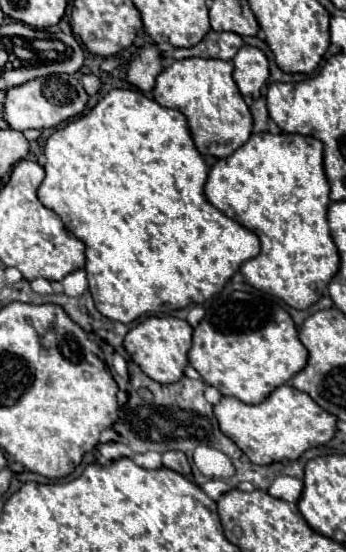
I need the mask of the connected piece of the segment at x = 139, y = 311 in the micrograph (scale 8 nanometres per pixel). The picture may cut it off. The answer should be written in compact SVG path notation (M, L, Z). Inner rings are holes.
M114 89L106 97L102 97L98 101L98 105L94 109L90 109L86 115L56 129L50 135L50 139L46 141L44 155L46 155L46 165L44 165L46 177L44 177L42 185L38 187L38 199L44 207L52 209L80 241L84 241L84 245L86 245L86 267L84 269L88 273L88 283L90 283L90 293L92 293L94 305L104 317L108 317L112 321L132 323L144 315L170 313L170 311L184 309L192 303L204 303L224 289L228 279L240 269L240 265L244 261L254 259L260 253L260 239L254 231L250 231L244 225L240 225L238 221L226 217L212 203L208 203L208 199L204 195L204 185L208 179L208 165L194 145L186 115L178 109L162 107L154 99L150 99L138 91Z

